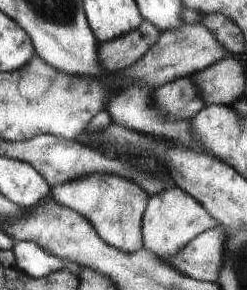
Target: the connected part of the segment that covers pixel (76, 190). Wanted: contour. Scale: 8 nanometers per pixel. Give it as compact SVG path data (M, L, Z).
M93 174L87 178L71 180L55 186L53 193L57 201L85 216L98 234L111 246L127 254L137 254L146 249L144 222L150 206L150 194L141 190L133 180L113 174Z

